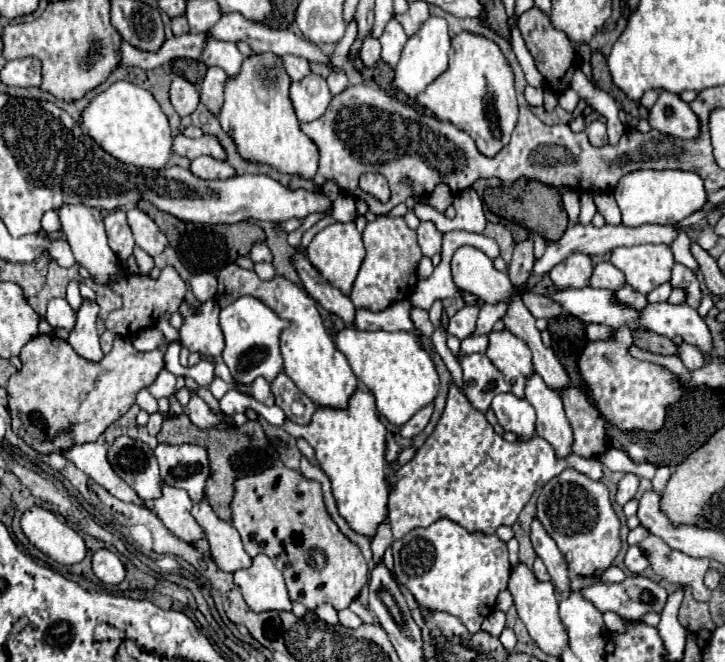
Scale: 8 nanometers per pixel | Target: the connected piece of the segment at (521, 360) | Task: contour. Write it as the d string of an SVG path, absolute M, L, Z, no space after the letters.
M508 329L500 333L492 331L486 355L504 373L504 379L512 385L512 393L518 399L524 399L526 381L536 373L528 345L522 339L516 339Z

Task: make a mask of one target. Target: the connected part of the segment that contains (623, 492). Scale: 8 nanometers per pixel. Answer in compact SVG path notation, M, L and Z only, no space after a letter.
M626 473L620 479L620 483L618 483L618 491L616 491L616 497L614 499L616 499L618 505L624 505L624 503L628 503L634 497L636 491L638 491L638 475Z

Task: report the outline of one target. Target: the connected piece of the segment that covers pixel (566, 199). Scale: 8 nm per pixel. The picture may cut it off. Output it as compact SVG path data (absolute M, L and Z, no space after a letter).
M563 187L561 189L561 197L569 221L577 223L581 208L578 192L569 187Z

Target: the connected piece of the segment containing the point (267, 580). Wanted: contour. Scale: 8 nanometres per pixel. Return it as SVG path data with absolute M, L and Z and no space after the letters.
M264 553L254 557L250 569L236 571L234 583L240 587L248 607L256 613L268 609L282 609L282 611L292 609L282 571Z

